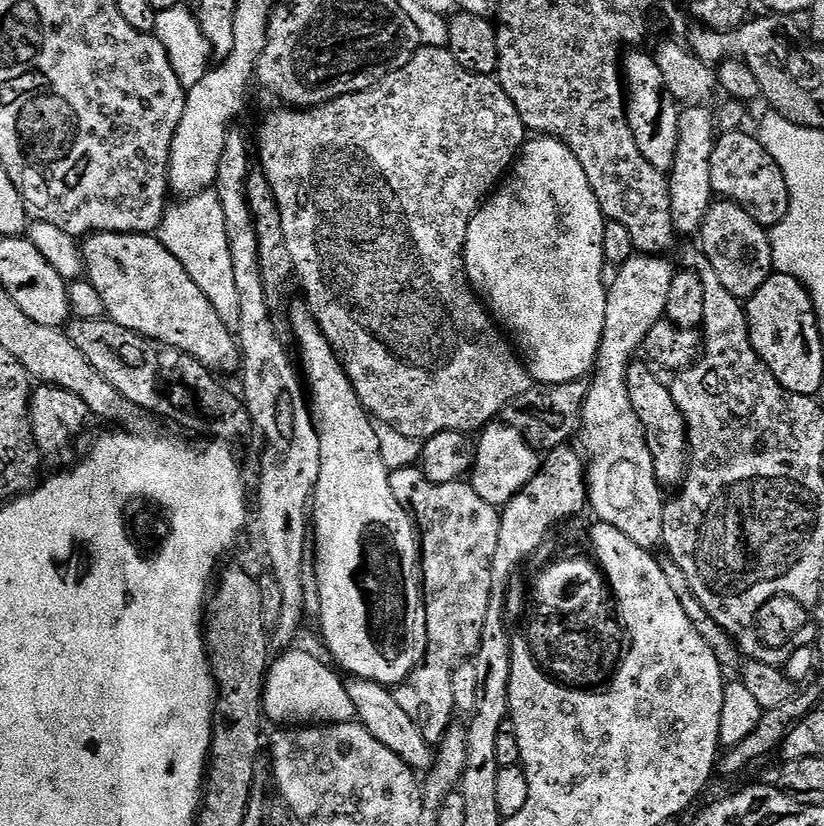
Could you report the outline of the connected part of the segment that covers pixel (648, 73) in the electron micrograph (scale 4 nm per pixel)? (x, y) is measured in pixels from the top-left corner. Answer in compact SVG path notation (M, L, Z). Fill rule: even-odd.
M632 50L628 57L623 57L622 80L626 85L626 111L628 114L628 126L632 131L632 140L640 157L648 163L648 167L663 172L671 173L674 166L674 158L678 150L678 142L675 138L668 140L656 140L660 136L660 119L664 116L664 100L666 101L666 89L662 70L658 70L658 62L655 55L648 56L644 50Z

